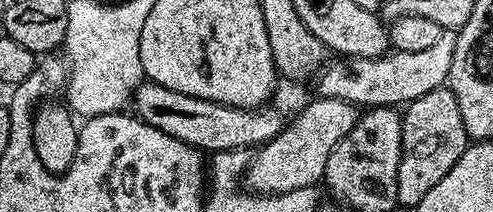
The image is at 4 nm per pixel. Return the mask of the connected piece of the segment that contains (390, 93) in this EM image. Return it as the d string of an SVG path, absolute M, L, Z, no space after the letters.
M442 30L431 47L418 50L415 54L390 50L379 58L352 58L348 63L326 63L316 77L316 95L339 98L366 109L404 106L415 98L423 98L423 94L431 94L431 90L442 87L448 81L456 41L457 33Z

